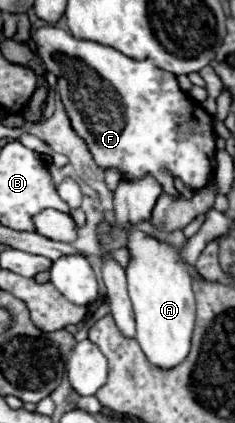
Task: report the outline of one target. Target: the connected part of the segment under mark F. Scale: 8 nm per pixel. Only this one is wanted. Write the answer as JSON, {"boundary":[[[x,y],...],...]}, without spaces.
{"boundary":[[[57,26],[31,28],[31,40],[35,42],[35,50],[37,50],[39,58],[43,60],[47,72],[53,72],[57,78],[67,78],[67,80],[59,80],[59,82],[57,82],[57,92],[59,92],[59,96],[61,96],[61,100],[63,100],[63,104],[65,104],[65,110],[67,110],[67,114],[69,114],[69,118],[71,118],[71,126],[73,126],[75,132],[87,142],[87,146],[89,146],[89,150],[91,150],[91,154],[93,154],[93,160],[95,160],[99,166],[103,166],[103,168],[119,168],[121,174],[123,174],[123,178],[141,178],[141,176],[145,176],[145,174],[153,174],[153,176],[161,182],[163,190],[165,190],[167,194],[173,194],[173,196],[177,194],[177,190],[175,190],[175,186],[173,186],[173,178],[181,178],[181,182],[183,182],[187,188],[191,188],[191,190],[203,188],[203,186],[207,184],[207,180],[211,178],[211,174],[213,174],[213,170],[215,170],[213,120],[211,120],[211,116],[201,108],[199,102],[191,100],[185,92],[181,92],[181,88],[177,86],[175,74],[157,68],[151,60],[133,60],[133,58],[121,54],[119,50],[115,50],[115,48],[111,48],[111,46],[103,46],[103,44],[97,44],[97,42],[89,42],[89,40],[79,40],[79,38],[75,38],[71,32],[65,32],[65,30],[57,28]]]}

